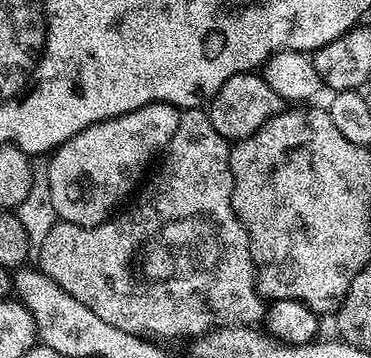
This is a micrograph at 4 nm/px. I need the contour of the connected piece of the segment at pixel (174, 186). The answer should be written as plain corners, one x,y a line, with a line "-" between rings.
181,110
178,129
174,129
162,155
164,164
157,169
156,176
152,180
149,178
143,184
145,187
144,192
142,192
143,187
139,192
140,200
125,215
117,214
115,217
109,217
105,223
99,223
96,227
79,227
73,223
57,221
50,229
50,233
46,233
46,241
42,241
42,245
38,249
39,269
46,277
50,277
51,281
57,282
66,293
70,293
71,297
86,305
86,308
90,309
95,316
102,317
107,324
114,325
117,329
124,329
126,333
143,337
161,335
164,339
178,339
182,335
188,335
187,337
202,335
205,331
211,331
213,327
251,327
259,324
266,314
266,303
256,291
256,270
250,257
248,234
232,208
232,174
228,160
229,150
229,140
223,139
218,133
218,129
214,129
207,110

